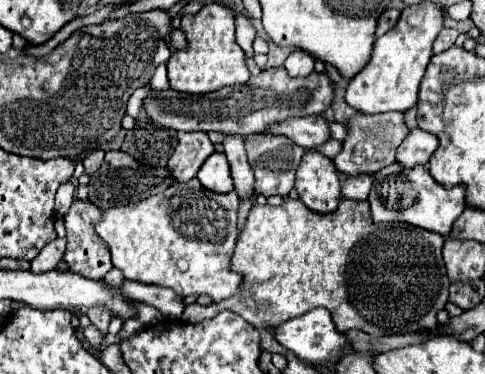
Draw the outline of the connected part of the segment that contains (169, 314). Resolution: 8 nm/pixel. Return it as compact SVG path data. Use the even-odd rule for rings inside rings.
M124 280L120 284L120 290L124 296L136 300L136 302L144 302L152 308L158 308L166 318L180 318L184 304L182 298L174 294L174 290L170 288L162 288L156 284L142 284L142 282L134 282L134 280Z

